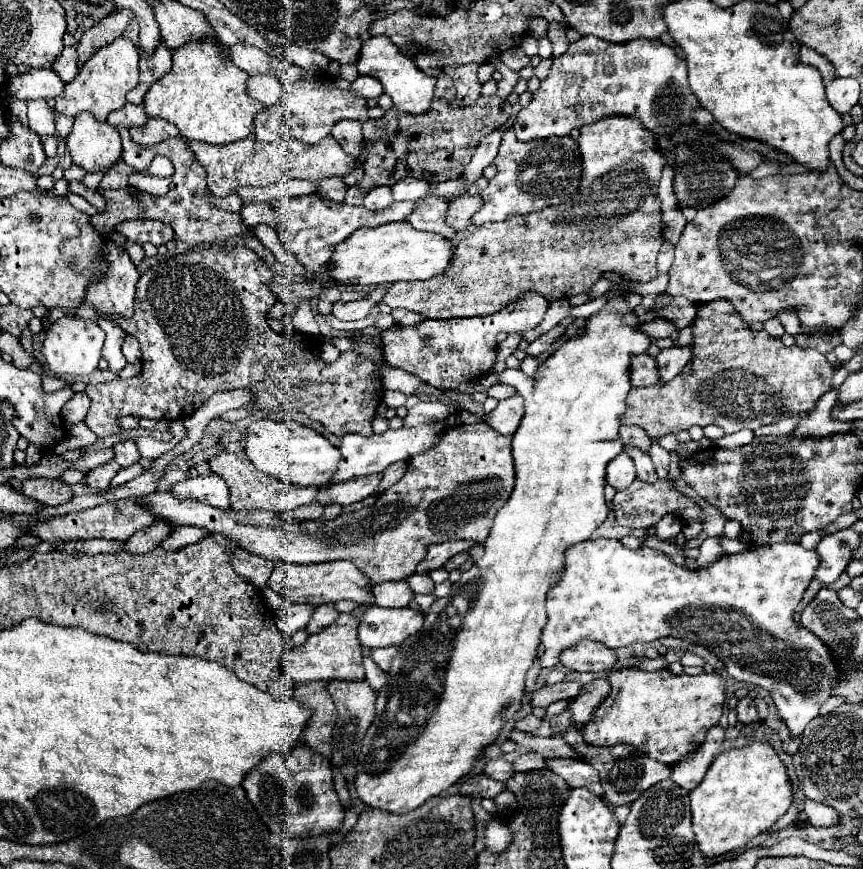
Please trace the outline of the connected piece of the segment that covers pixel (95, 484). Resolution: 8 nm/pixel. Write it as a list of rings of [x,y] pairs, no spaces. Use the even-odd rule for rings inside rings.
[[[111,460],[111,462],[107,462],[107,464],[101,464],[101,466],[93,468],[93,470],[85,476],[85,482],[87,482],[91,488],[95,488],[95,490],[105,490],[105,488],[109,488],[111,478],[113,478],[119,470],[121,470],[121,466],[115,464],[115,460]]]

